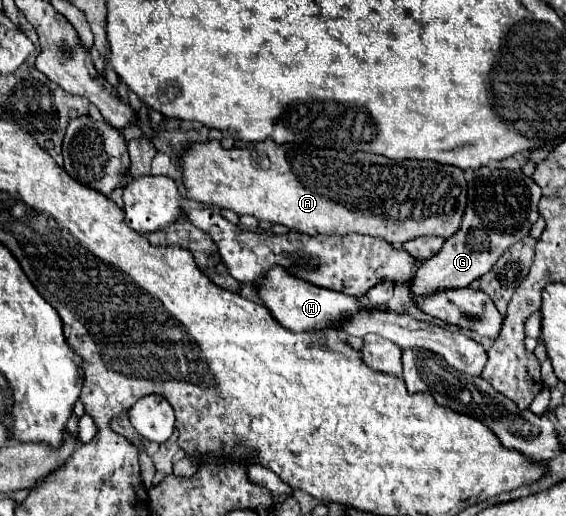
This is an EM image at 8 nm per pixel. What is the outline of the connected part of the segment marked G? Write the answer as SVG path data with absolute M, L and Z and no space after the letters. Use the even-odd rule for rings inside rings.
M492 165L476 169L468 181L468 207L462 227L444 243L440 253L422 261L422 267L416 269L410 289L410 303L416 305L420 297L444 289L468 287L478 281L510 245L528 235L530 227L538 219L538 201L540 187L524 173L510 173Z

